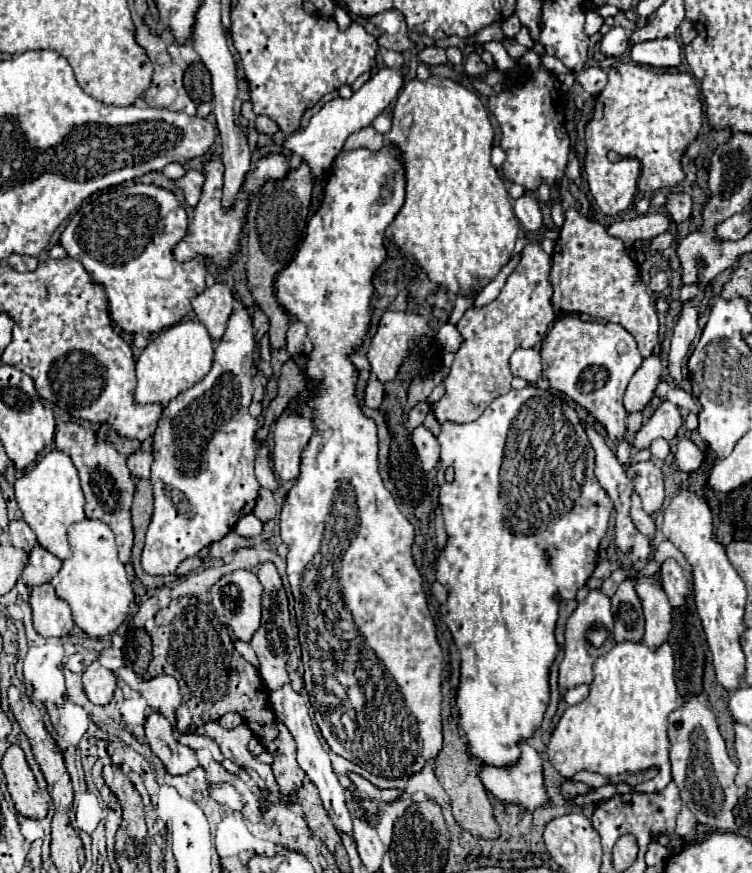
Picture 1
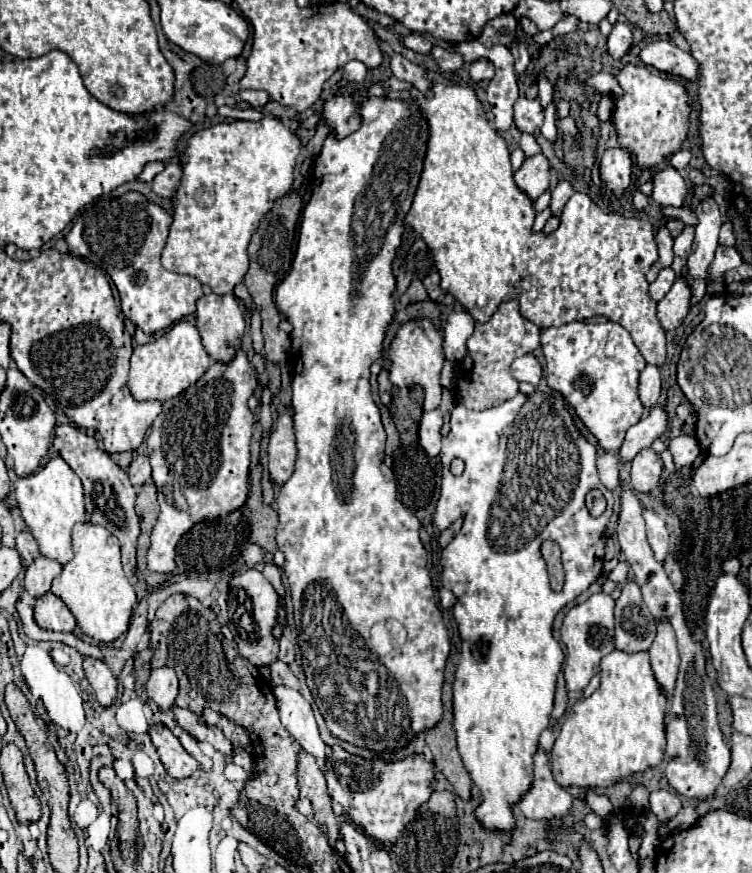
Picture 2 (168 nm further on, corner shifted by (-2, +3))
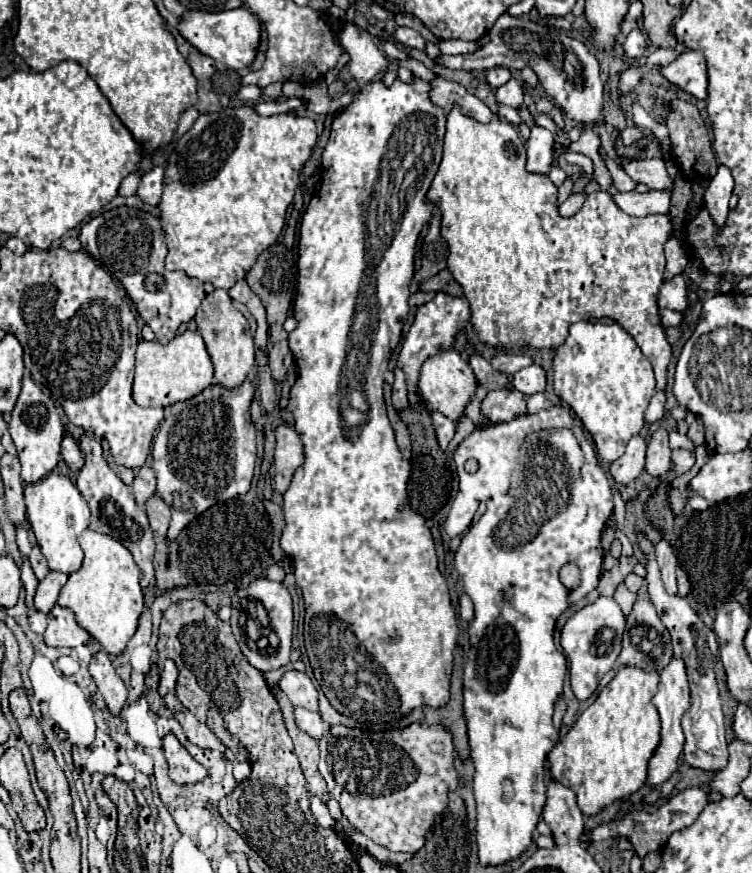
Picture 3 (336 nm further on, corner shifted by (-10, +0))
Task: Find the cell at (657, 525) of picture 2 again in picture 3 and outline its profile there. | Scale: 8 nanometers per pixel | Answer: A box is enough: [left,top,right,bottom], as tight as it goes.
[655,538,677,592]

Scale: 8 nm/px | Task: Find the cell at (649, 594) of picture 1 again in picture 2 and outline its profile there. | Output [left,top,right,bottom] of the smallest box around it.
[649,621,679,699]

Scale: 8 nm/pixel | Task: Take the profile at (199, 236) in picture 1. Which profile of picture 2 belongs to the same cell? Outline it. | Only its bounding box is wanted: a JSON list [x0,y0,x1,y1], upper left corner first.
[161,117,301,293]

